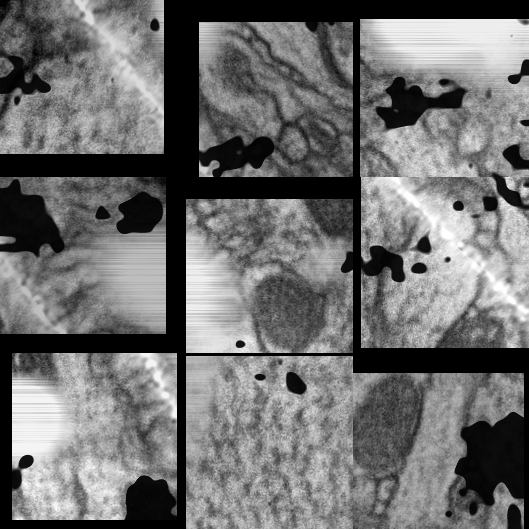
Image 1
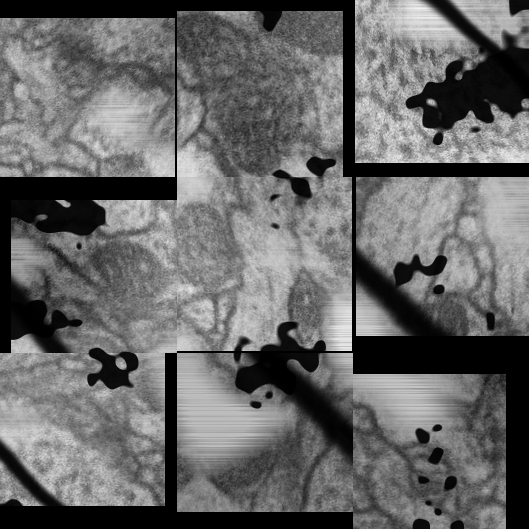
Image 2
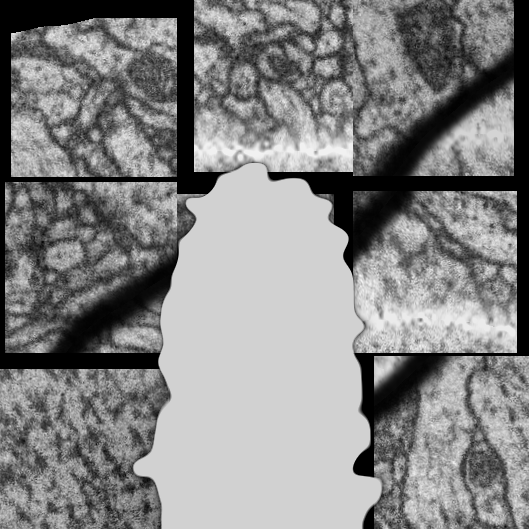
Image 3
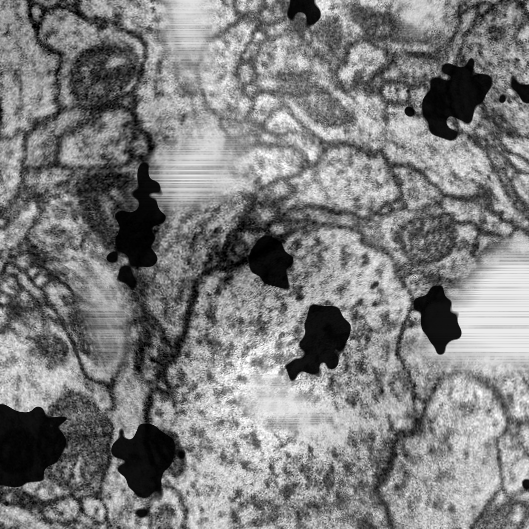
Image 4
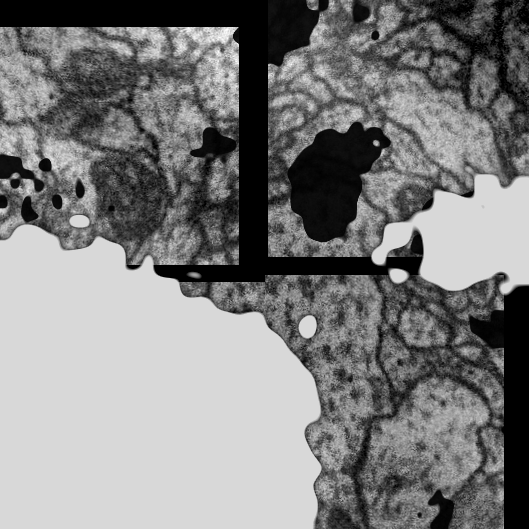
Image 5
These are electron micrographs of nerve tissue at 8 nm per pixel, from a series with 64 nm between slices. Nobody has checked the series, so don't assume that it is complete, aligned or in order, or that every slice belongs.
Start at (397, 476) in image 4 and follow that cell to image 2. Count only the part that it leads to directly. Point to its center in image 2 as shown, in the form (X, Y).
(408, 219)

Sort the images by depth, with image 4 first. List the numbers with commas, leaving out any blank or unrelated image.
4, 5, 1, 3, 2

